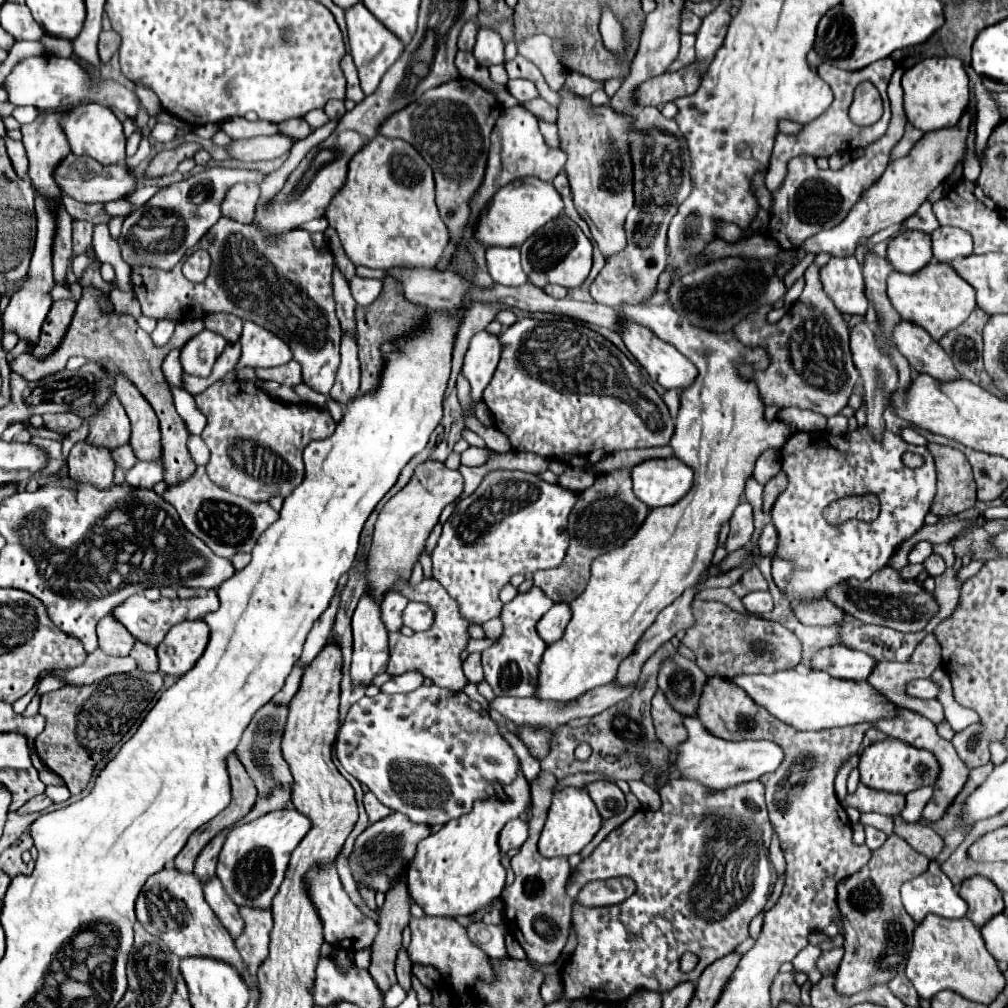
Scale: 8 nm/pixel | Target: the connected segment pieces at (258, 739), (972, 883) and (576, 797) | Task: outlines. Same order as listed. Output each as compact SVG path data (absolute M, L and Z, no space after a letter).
M273 701L263 705L255 713L255 719L251 719L247 731L243 733L241 743L235 749L239 761L243 763L243 767L247 769L247 773L251 775L251 779L257 787L257 795L261 795L261 797L265 797L271 789L275 789L279 785L291 789L291 783L293 783L289 765L285 763L285 759L281 755L281 735L283 735L283 729L285 729L287 713L289 713L287 705L277 705Z
M973 875L961 883L959 895L969 905L967 919L973 921L977 927L981 923L987 923L987 919L993 919L995 915L1003 913L1003 897L997 885L983 875Z
M565 787L553 793L551 807L547 813L547 821L543 825L541 837L539 837L539 853L545 857L569 857L573 853L579 853L601 829L601 815L595 811L595 803L591 803L591 797L581 787Z

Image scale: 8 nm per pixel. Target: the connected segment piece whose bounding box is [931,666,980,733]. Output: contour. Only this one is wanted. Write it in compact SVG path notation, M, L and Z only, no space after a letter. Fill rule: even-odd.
M939 666L933 672L931 679L939 685L940 691L937 700L943 706L945 719L956 733L962 731L968 725L980 721L975 711L962 707L955 701L949 675L942 666Z

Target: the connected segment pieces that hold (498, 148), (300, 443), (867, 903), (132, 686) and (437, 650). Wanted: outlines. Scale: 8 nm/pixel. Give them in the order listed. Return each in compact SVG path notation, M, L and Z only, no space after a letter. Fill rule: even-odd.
M521 105L517 107L509 107L501 113L501 117L497 119L497 125L491 133L491 149L489 149L489 163L487 163L487 173L485 173L485 181L481 185L481 189L477 191L477 195L473 197L473 215L471 215L471 223L477 221L479 211L487 205L487 201L493 197L493 193L497 189L501 189L503 185L533 175L541 181L553 181L565 165L567 155L561 149L549 149L543 141L537 118Z
M215 381L209 389L205 389L203 393L195 395L195 405L197 409L207 417L207 427L201 433L201 439L207 443L211 457L207 463L207 475L209 479L235 493L241 497L247 497L251 501L269 501L271 497L287 497L293 493L293 489L303 481L305 477L305 467L303 467L303 447L313 441L313 439L323 439L329 437L335 431L335 421L329 413L327 407L317 409L313 405L307 403L299 403L299 405L291 405L291 403L281 403L271 399L265 391L261 391L255 383L245 383L245 381ZM255 455L265 455L265 467L255 473L255 477L247 475L243 469L239 469L235 463L255 463Z
M889 835L879 849L871 851L867 865L837 885L837 905L847 931L845 955L835 975L835 989L839 993L853 995L875 983L889 983L899 971L905 971L915 921L903 911L899 887L925 873L927 865L929 859L917 853L905 839Z
M135 669L131 673L111 675L91 685L61 687L41 697L39 713L47 719L43 733L35 737L35 751L47 769L57 773L71 795L79 795L91 781L93 769L115 747L125 743L125 735L139 715L151 705L157 691L163 687L159 673Z
M423 579L415 589L409 583L403 583L399 591L409 599L409 601L423 601L435 611L435 623L431 629L423 633L413 633L411 637L405 637L403 633L389 635L389 675L401 675L407 671L419 671L423 677L431 679L439 687L451 687L455 691L461 691L469 681L461 669L461 653L465 651L469 643L469 625L465 617L459 613L459 603L449 597L449 593L435 583L435 579Z

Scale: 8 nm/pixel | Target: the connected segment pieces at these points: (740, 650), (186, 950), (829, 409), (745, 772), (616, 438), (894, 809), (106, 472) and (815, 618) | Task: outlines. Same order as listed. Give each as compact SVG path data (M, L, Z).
M715 601L693 603L693 611L697 625L687 629L681 643L695 653L697 665L703 669L703 673L721 673L735 679L735 675L751 673L773 675L783 669L795 669L801 663L801 641L775 621L749 613L741 615Z
M169 867L151 875L137 899L137 919L147 931L151 931L151 935L159 935L159 939L163 939L167 947L179 957L211 957L231 965L239 971L245 985L259 999L257 981L247 975L247 967L233 943L233 937L213 915L211 907L207 907L207 901L203 899L203 885L199 885L199 879L195 879L193 873L183 875Z
M811 263L805 269L805 289L781 321L769 323L767 313L769 307L759 307L735 327L741 343L765 347L771 359L769 369L747 371L743 367L743 375L755 379L765 405L811 409L825 417L837 415L847 405L859 373L851 361L849 327L821 287L819 265Z
M683 717L683 723L689 729L689 739L683 745L677 747L679 757L677 757L675 767L683 773L685 779L695 779L695 781L703 783L705 787L711 787L711 789L727 789L727 787L733 787L733 785L739 785L739 783L755 781L761 775L775 771L783 763L783 749L777 743L773 743L773 741L765 741L765 739L761 739L761 741L739 741L739 743L725 741L725 739L719 739L719 737L703 731L703 725L699 723L697 717Z
M525 317L505 329L501 343L501 361L481 399L499 421L501 427L497 429L509 437L515 451L531 451L547 459L555 457L571 467L585 467L585 463L591 467L603 455L621 449L669 445L675 421L667 405L643 379L639 367L597 331L569 319L557 319L555 327L555 321Z
M859 783L857 791L851 797L847 797L847 803L849 803L849 807L855 807L863 813L873 811L873 813L881 813L881 815L899 815L905 807L905 795L877 791L877 789L871 789L871 787Z
M85 441L77 443L69 457L69 477L77 483L87 483L97 489L109 489L113 483L113 463L109 449L87 445Z
M815 599L815 603L799 603L799 607L795 607L793 603L793 611L803 625L829 627L829 625L839 625L847 619L847 613L843 613L829 599Z

